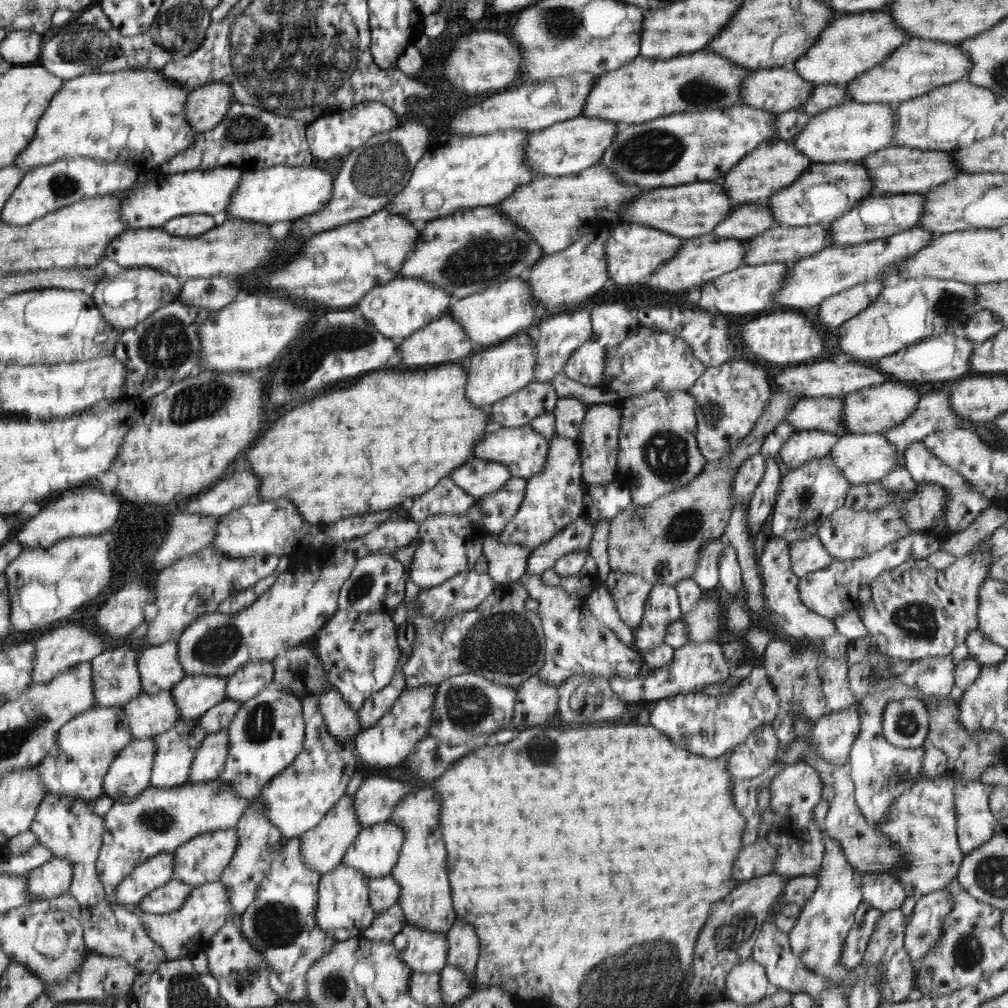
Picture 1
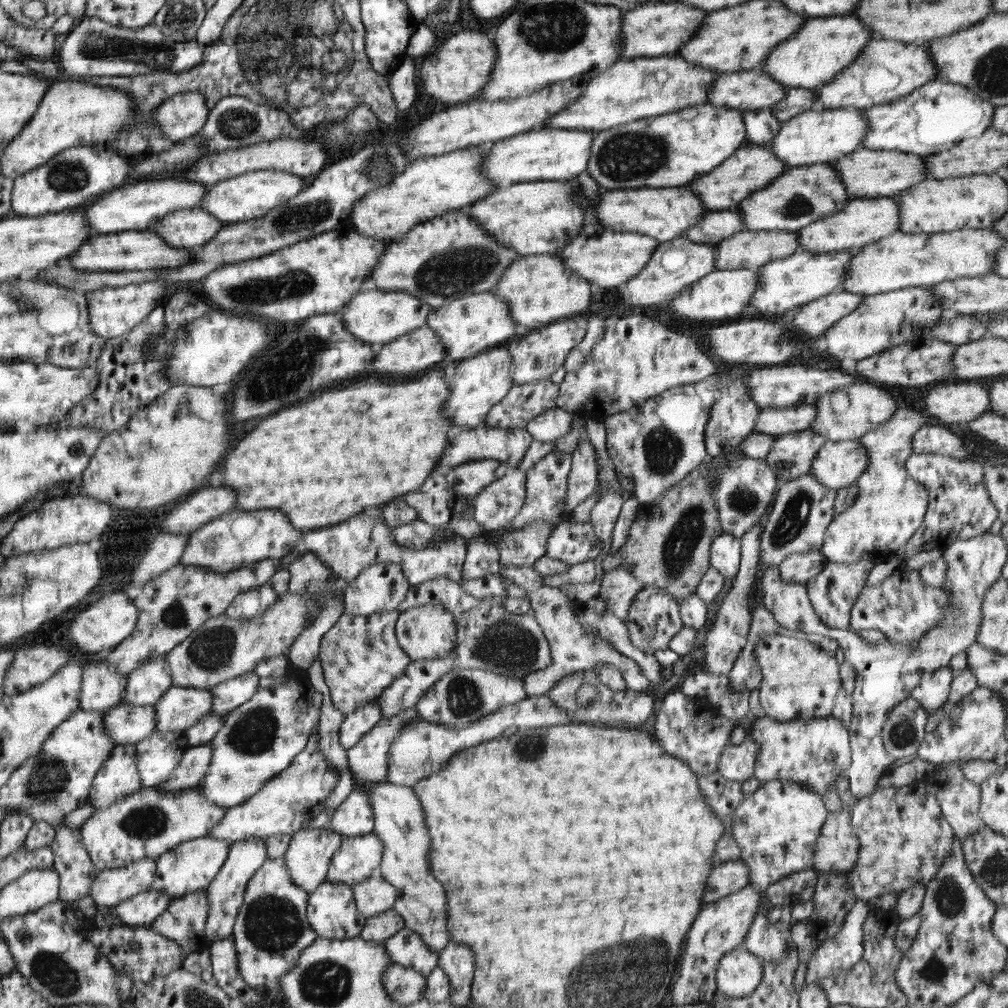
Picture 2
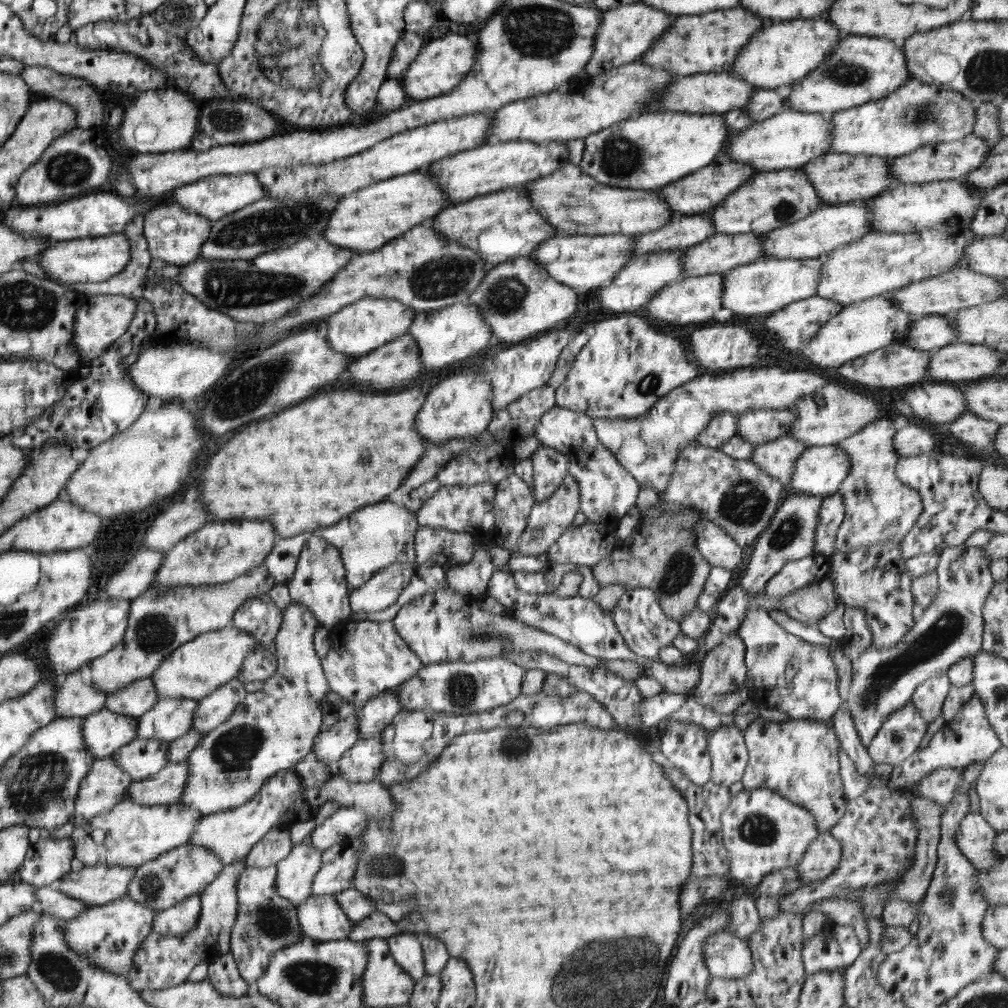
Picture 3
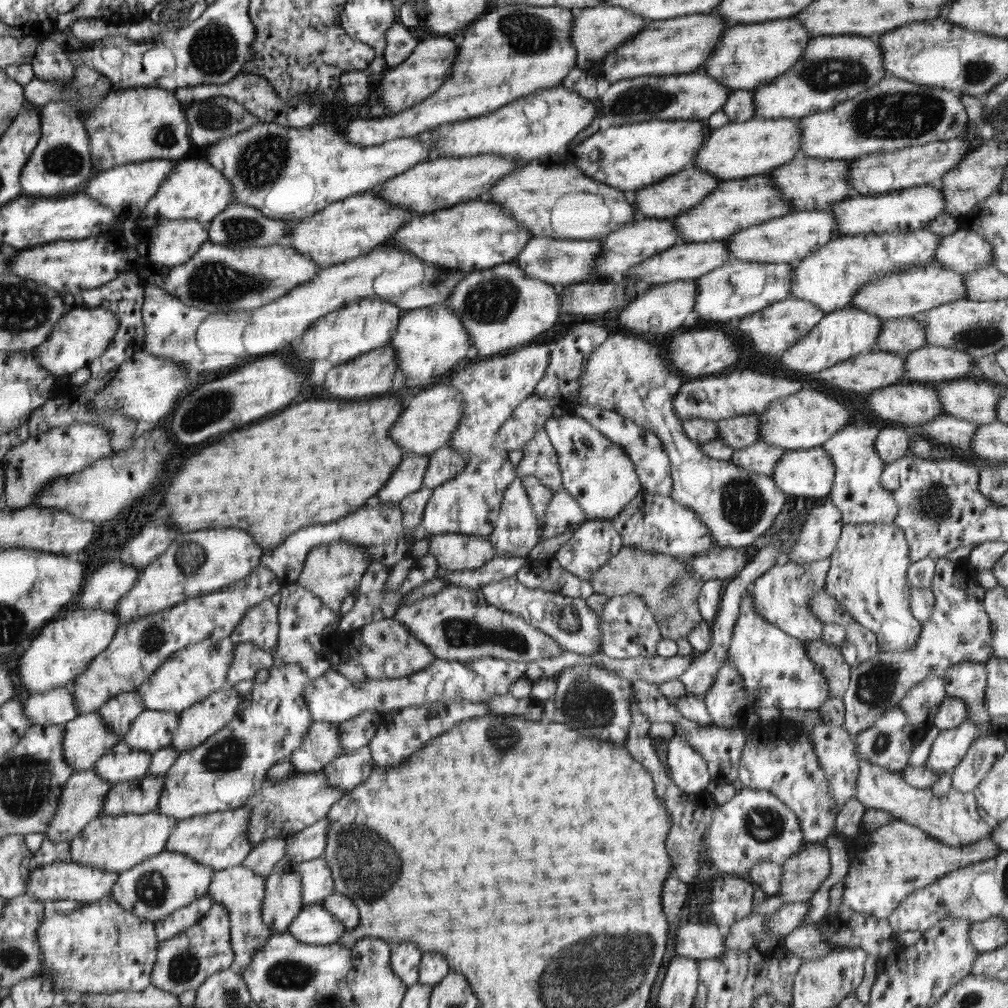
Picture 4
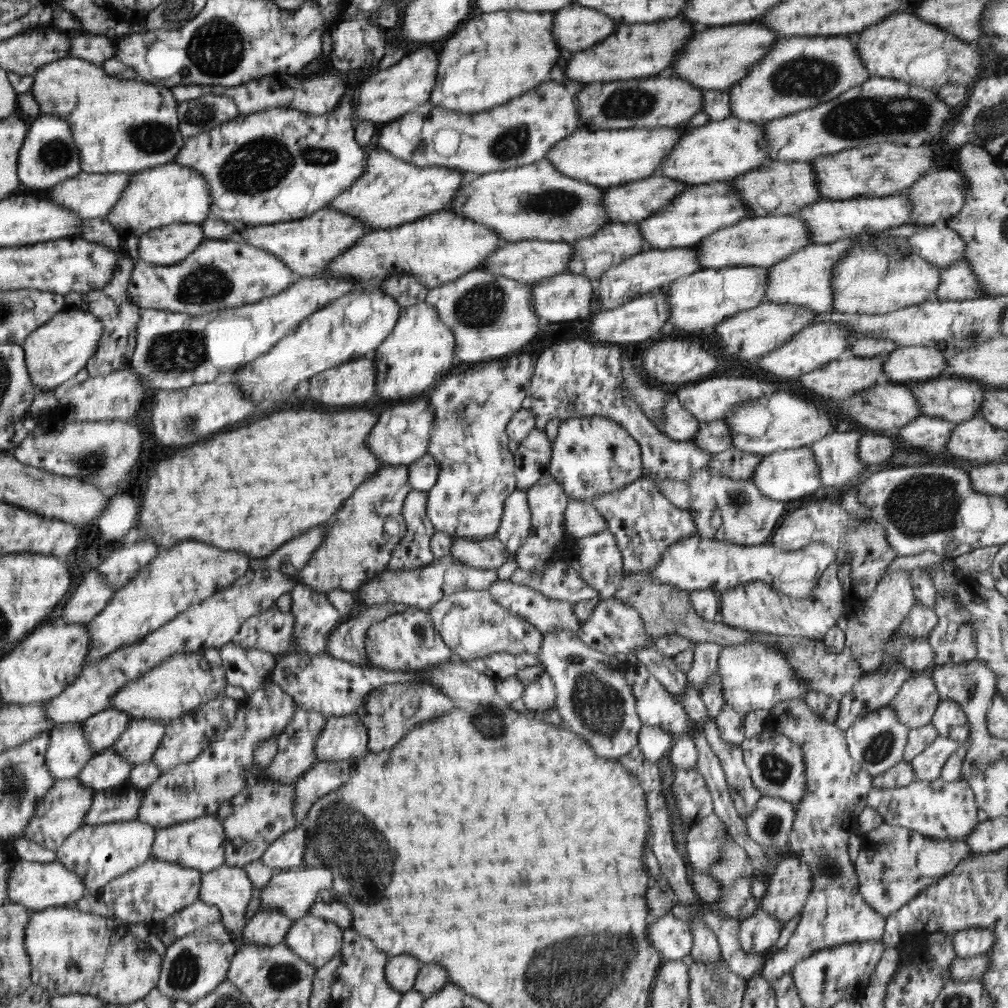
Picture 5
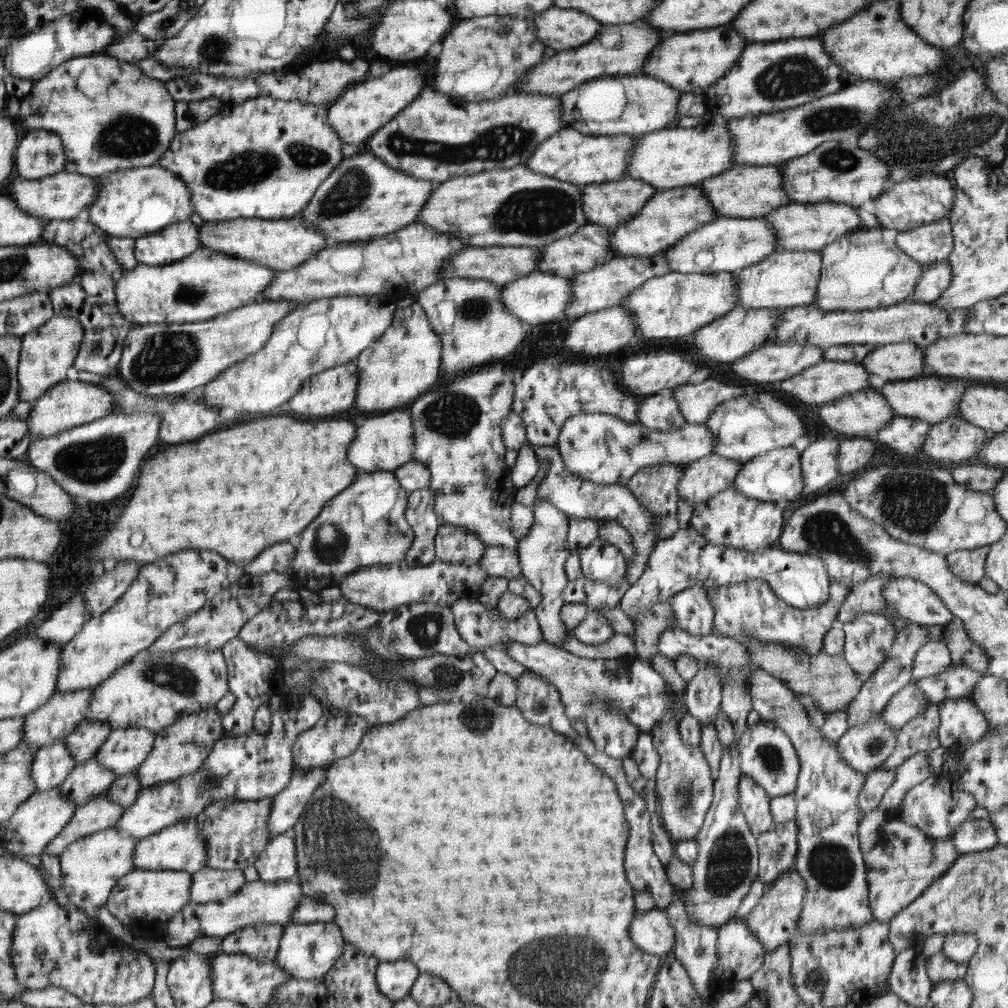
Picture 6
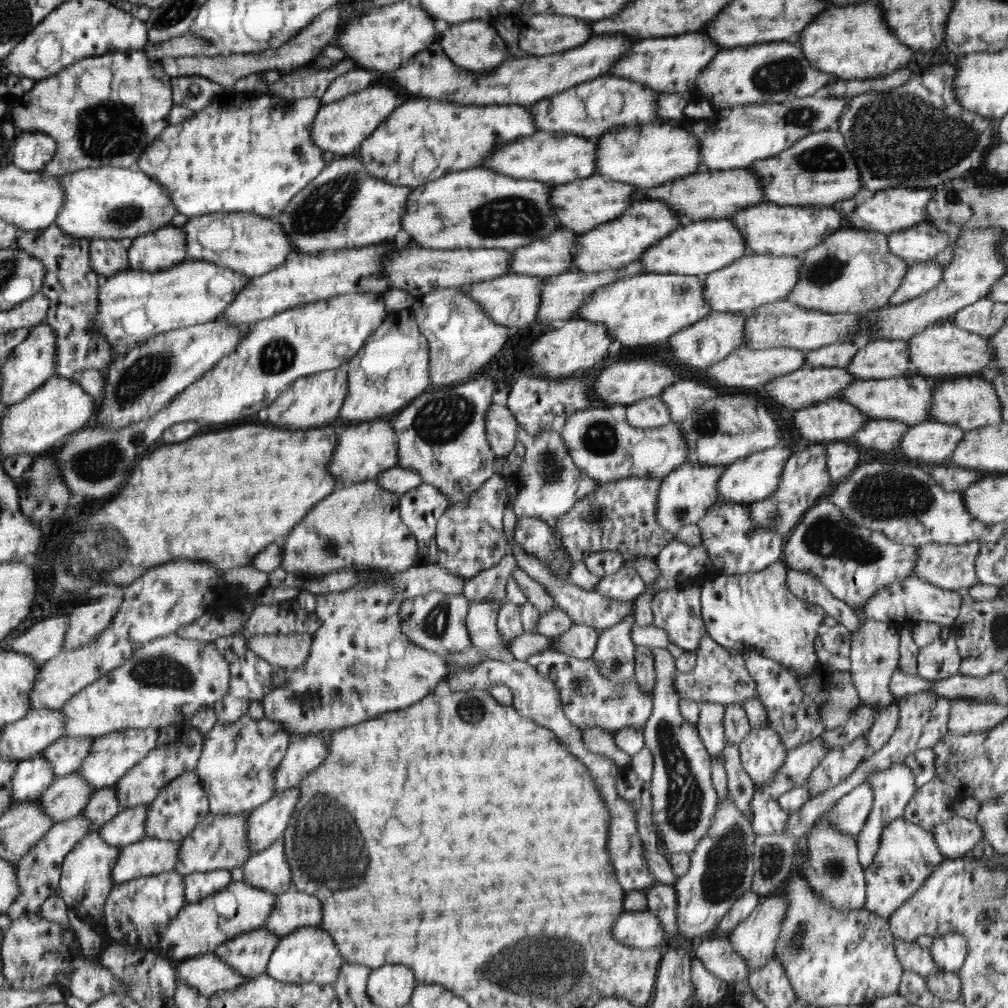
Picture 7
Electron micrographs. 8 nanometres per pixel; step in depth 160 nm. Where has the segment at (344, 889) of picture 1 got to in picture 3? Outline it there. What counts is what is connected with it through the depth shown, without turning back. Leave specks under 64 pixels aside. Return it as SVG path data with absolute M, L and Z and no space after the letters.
M310 895L297 907L304 936L331 942L348 938L356 922L350 920L335 895Z

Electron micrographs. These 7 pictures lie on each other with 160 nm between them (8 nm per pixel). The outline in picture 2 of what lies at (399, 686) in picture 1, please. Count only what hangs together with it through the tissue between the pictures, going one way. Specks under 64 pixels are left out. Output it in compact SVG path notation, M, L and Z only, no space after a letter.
M376 700L346 714L339 733L342 746L345 749L352 748L379 723L381 718L382 709Z

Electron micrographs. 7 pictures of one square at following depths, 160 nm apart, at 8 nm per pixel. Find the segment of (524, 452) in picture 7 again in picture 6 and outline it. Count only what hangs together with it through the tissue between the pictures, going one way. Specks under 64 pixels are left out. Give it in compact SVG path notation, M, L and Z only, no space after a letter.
M557 444L535 446L534 450L539 460L538 474L542 470L542 483L539 484L537 498L534 498L530 504L535 504L536 501L550 501L552 505L569 517L614 520L622 528L625 528L630 533L635 548L633 559L627 562L625 578L630 584L635 583L645 571L649 556L659 543L659 536L651 525L655 514L651 513L627 486L598 485L572 475L564 467Z

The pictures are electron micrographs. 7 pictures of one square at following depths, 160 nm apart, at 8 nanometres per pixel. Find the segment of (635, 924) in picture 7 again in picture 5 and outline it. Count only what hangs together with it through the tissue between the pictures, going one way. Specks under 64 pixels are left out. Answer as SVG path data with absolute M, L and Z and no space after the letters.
M670 912L660 918L651 918L646 940L656 951L660 950L663 961L683 961L691 955L692 938L688 922Z

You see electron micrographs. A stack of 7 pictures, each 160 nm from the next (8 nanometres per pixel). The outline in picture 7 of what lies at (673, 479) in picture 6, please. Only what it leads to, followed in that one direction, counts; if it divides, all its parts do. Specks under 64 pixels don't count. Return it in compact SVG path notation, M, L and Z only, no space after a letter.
M626 478L599 485L594 492L581 498L575 507L555 519L561 543L573 561L583 561L597 550L620 551L626 563L638 557L654 560L673 538L657 521L657 496L662 485L660 478Z

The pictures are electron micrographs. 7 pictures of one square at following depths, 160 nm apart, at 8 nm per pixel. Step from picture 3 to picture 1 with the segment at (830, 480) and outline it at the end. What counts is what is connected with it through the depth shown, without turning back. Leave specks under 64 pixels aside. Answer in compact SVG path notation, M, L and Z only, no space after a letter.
M846 432L839 437L829 454L838 472L842 472L842 476L851 486L880 483L884 477L896 469L899 462L898 449L883 433L852 434Z

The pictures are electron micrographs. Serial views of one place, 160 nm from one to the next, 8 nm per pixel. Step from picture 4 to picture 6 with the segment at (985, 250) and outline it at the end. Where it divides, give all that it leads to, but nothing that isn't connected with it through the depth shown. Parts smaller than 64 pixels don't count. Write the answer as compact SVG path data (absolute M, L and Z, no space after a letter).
M949 217L924 223L906 232L898 232L896 244L902 252L923 266L948 260L953 251L953 232Z

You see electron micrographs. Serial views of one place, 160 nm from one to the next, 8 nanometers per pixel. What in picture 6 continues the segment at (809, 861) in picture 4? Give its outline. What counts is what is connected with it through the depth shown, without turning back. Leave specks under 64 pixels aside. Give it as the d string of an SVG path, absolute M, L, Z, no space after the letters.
M795 869L782 874L778 880L767 885L758 904L745 918L753 933L762 942L765 953L776 950L776 947L790 944L792 938L795 937L795 926L797 926L797 920L803 909L806 892L806 882L802 880L802 876Z

